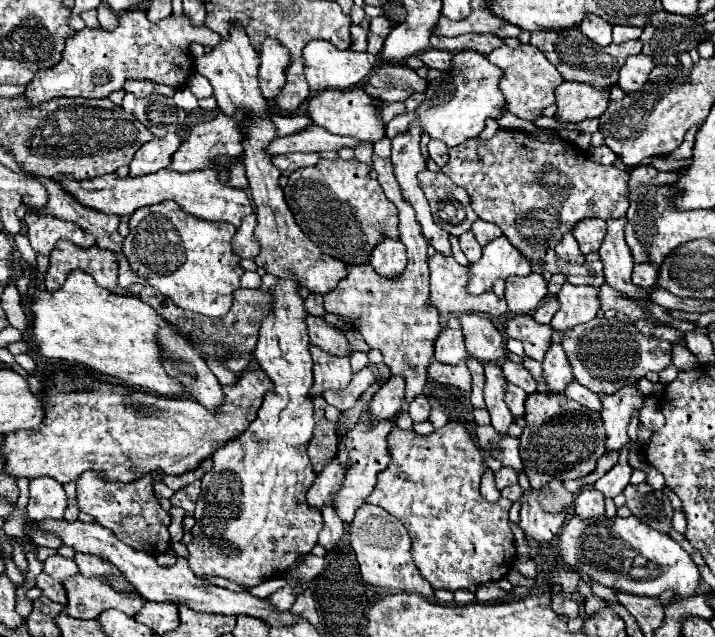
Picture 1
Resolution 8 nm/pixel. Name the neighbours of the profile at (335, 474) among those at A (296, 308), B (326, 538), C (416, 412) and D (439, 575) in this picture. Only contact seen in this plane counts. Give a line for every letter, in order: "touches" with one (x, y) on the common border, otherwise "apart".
A: touches (306, 496)
B: touches (326, 503)
C: apart
D: apart

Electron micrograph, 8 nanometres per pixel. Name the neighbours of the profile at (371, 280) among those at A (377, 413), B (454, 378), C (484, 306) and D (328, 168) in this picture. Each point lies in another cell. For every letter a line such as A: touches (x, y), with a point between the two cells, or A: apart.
A: touches (404, 389)
B: touches (427, 369)
C: touches (429, 291)
D: touches (393, 204)

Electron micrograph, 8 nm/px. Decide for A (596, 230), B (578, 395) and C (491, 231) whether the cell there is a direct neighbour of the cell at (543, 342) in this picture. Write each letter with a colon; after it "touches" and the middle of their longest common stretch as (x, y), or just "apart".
A: apart
B: apart
C: apart

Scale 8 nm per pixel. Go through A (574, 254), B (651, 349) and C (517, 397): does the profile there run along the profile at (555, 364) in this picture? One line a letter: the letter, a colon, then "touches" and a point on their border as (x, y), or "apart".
A: apart
B: touches (568, 361)
C: apart

